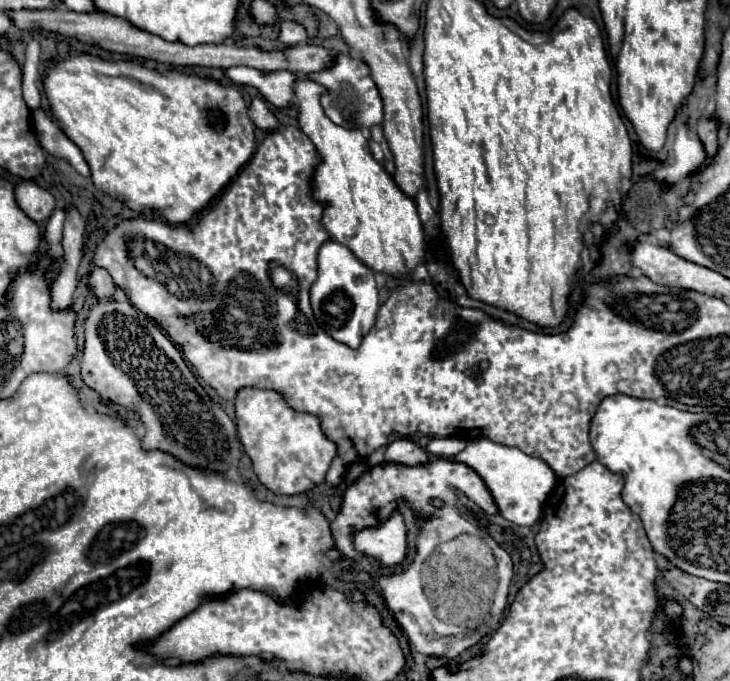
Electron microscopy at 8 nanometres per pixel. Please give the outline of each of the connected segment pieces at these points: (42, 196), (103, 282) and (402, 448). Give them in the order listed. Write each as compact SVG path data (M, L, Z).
M21 182L17 184L17 204L19 208L37 224L45 222L51 212L55 210L55 198L51 192L43 190L35 182Z
M93 266L91 274L87 274L85 280L87 280L87 286L91 286L93 296L95 296L97 300L111 298L111 296L115 294L115 290L117 290L111 274L109 274L107 270L103 270L103 268L97 268L97 266Z
M397 440L387 446L385 460L397 460L397 464L425 464L427 454L411 440Z

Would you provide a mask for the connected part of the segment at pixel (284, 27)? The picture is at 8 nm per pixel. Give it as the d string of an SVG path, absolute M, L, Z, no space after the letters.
M281 22L279 42L287 44L287 46L301 46L301 44L309 42L309 36L299 22Z

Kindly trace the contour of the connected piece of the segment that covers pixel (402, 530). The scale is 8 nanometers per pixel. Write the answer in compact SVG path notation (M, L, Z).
M399 510L377 526L353 532L351 538L355 552L359 552L361 558L373 556L381 568L393 568L407 556L407 528Z

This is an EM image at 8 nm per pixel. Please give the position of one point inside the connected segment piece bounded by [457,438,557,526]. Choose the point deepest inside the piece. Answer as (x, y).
(519, 484)

